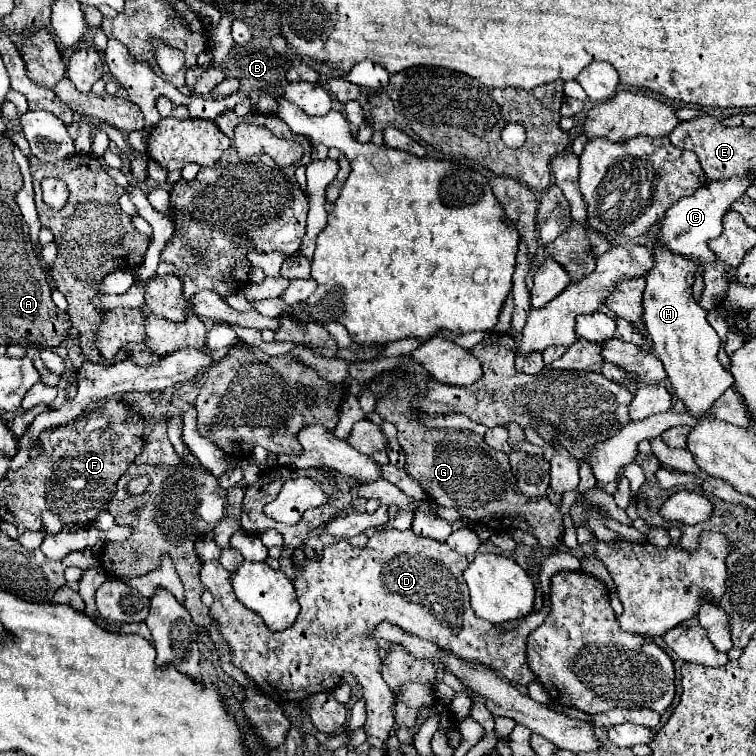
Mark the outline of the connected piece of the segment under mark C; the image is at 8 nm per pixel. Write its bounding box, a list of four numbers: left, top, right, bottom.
[649,178,755,264]

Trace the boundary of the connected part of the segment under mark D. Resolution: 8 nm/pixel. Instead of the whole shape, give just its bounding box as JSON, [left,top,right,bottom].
[201,528,551,742]

